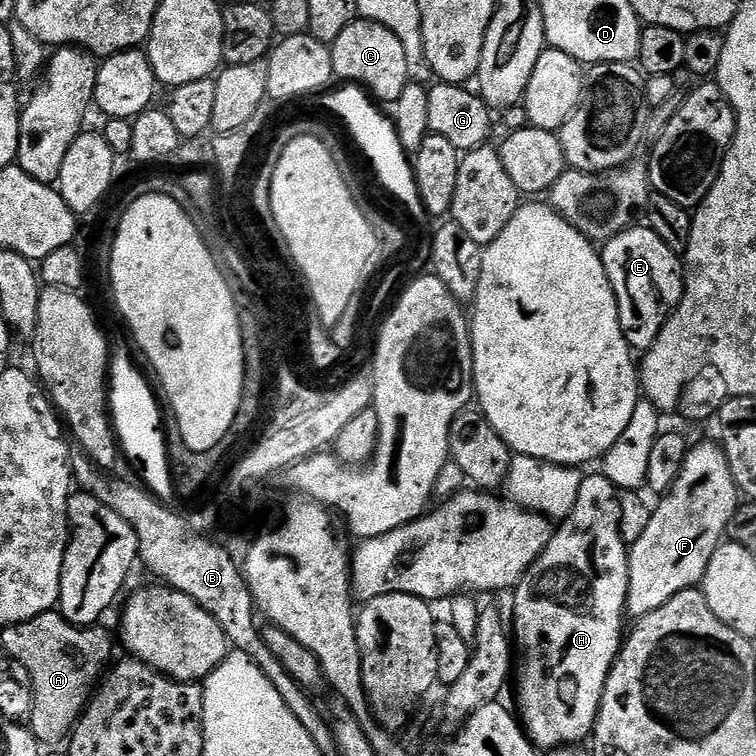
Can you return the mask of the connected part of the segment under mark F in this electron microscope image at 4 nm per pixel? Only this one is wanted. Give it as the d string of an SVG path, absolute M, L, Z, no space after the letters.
M719 443L700 444L689 447L686 462L682 462L682 470L674 482L671 492L659 497L660 505L652 508L650 526L642 533L638 542L630 545L628 554L628 607L627 615L639 618L666 606L674 594L682 594L682 590L697 587L706 574L706 566L714 554L714 550L725 539L728 523L734 518L736 509L742 500L742 493L737 488L728 459Z

